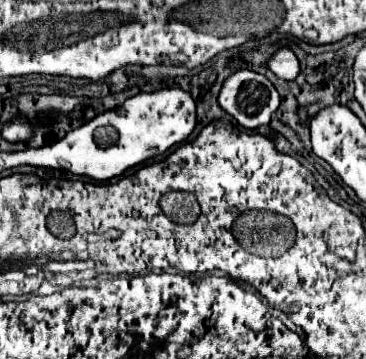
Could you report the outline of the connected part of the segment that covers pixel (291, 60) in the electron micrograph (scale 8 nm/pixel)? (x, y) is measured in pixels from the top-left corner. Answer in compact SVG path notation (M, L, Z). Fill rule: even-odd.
M279 49L279 51L275 53L275 57L267 63L267 67L269 67L277 77L281 77L281 79L285 79L285 81L291 81L291 79L295 79L295 77L299 75L299 61L297 61L295 53L289 51L289 49Z

